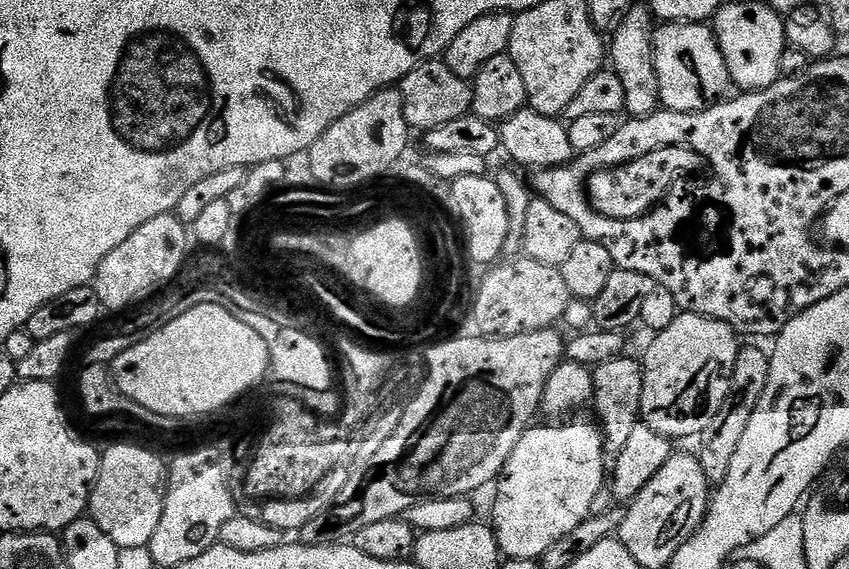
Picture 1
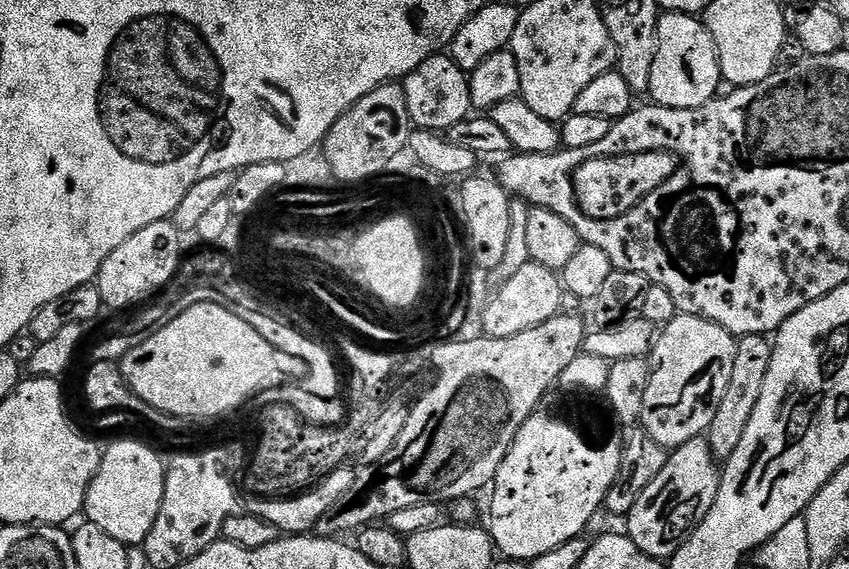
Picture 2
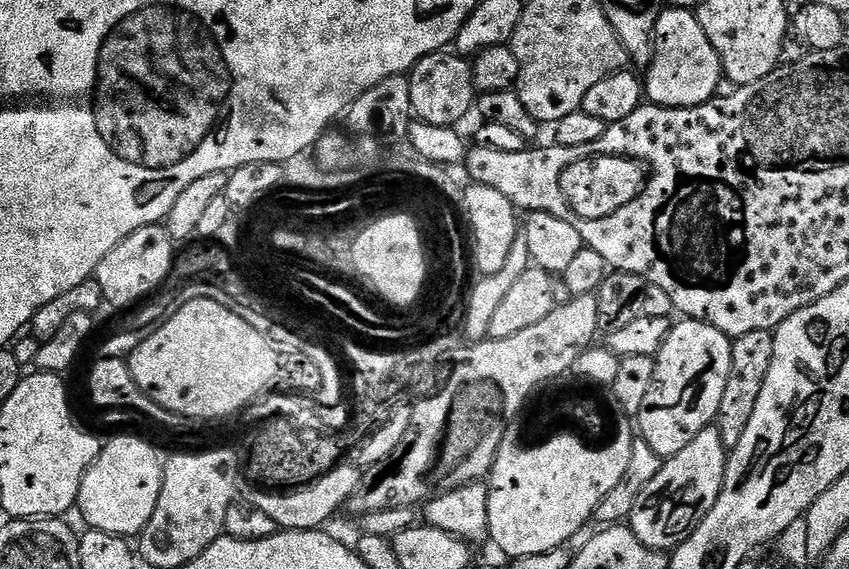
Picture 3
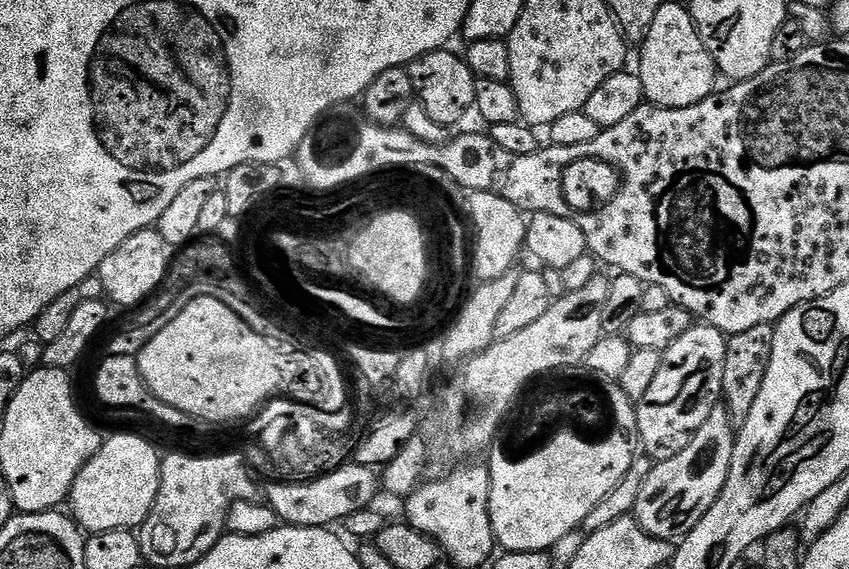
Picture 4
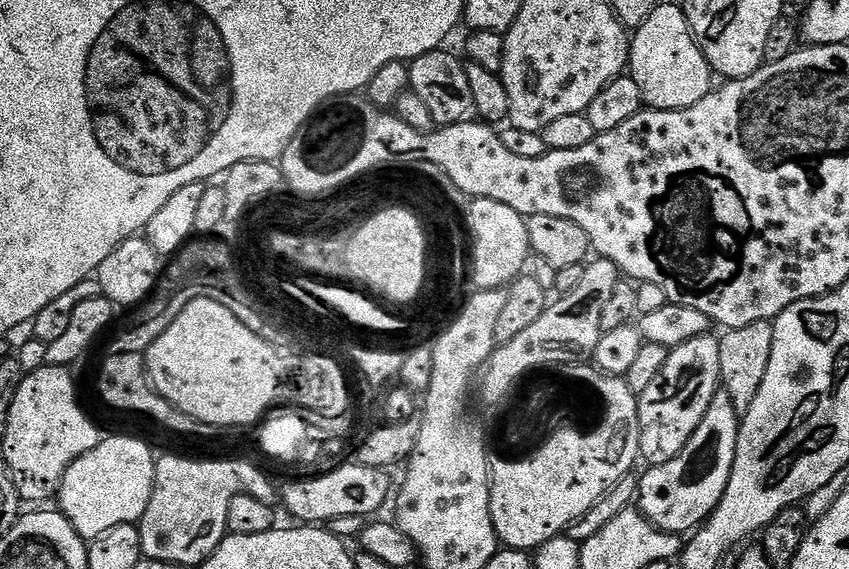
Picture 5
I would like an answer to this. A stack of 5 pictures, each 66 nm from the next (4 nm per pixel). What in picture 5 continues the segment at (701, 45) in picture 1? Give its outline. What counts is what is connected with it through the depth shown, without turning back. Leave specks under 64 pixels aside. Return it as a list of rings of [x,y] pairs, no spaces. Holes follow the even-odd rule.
[[[657,3],[654,11],[646,18],[646,22],[642,22],[642,26],[635,29],[630,40],[630,75],[634,78],[634,82],[638,82],[638,90],[642,90],[645,105],[658,110],[689,108],[694,106],[694,102],[702,102],[702,98],[706,98],[706,94],[713,91],[714,73],[704,57],[704,51],[696,45],[684,9],[679,3]]]

